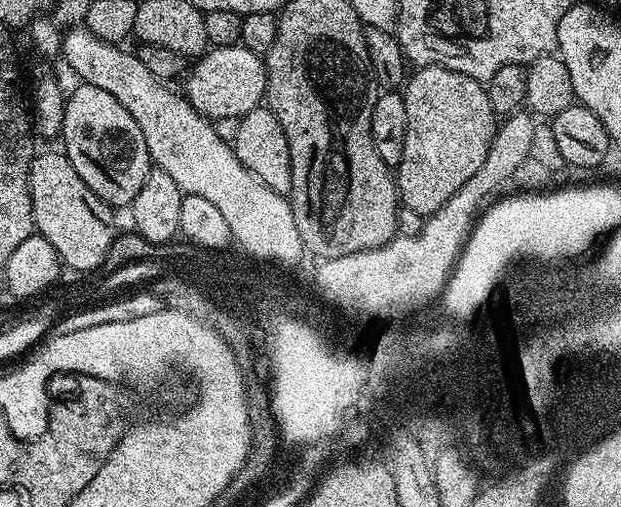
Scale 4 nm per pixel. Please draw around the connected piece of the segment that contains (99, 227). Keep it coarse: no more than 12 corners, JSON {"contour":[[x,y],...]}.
{"contour":[[61,150],[30,161],[37,234],[76,267],[108,253],[116,228]]}

